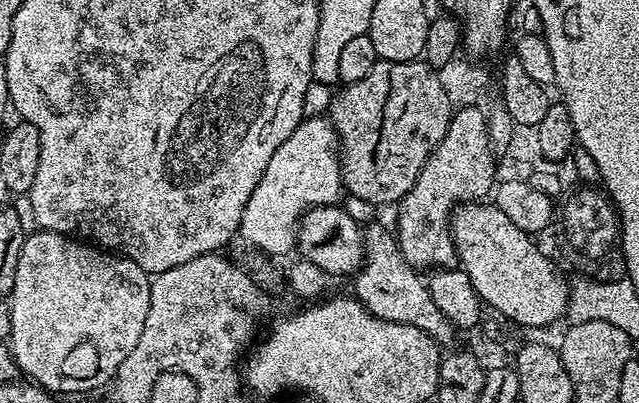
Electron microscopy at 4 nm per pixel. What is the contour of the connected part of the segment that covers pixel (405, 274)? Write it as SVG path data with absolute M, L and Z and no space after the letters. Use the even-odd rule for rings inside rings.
M372 224L363 229L364 234L364 267L355 273L356 292L355 299L370 310L378 318L386 322L398 322L406 326L418 326L430 338L434 338L437 344L447 346L455 336L458 336L458 329L450 323L434 306L434 298L430 298L430 290L425 277L417 269L402 258L400 243L396 241L395 235L388 232L380 224ZM421 276L421 277L420 277Z

